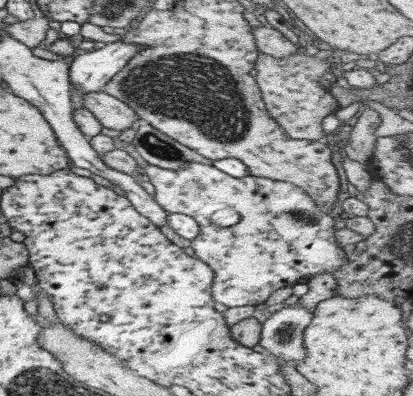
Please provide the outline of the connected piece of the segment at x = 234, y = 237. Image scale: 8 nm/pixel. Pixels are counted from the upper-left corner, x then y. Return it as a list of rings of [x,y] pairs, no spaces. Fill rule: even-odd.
[[[185,163],[177,171],[147,164],[141,170],[153,186],[152,196],[157,205],[167,213],[185,214],[197,222],[199,231],[190,241],[189,247],[193,249],[194,257],[210,265],[213,272],[210,289],[212,300],[225,307],[261,307],[275,289],[298,284],[306,278],[309,280],[318,273],[332,274],[348,262],[343,248],[337,245],[334,236],[333,222],[337,215],[320,208],[296,185],[249,174],[236,178],[222,173],[212,165],[201,163]],[[223,207],[239,215],[239,221],[235,225],[217,227],[211,223],[209,217]]]

